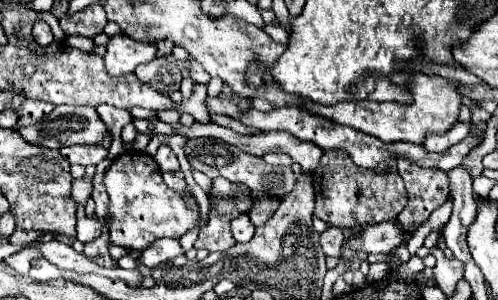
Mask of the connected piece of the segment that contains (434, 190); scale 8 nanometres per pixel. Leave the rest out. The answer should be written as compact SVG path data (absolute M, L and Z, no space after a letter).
M404 159L397 160L397 170L408 188L408 204L396 218L404 230L414 230L428 216L448 202L448 176L435 168L422 168Z

